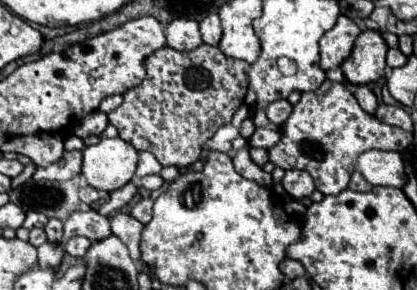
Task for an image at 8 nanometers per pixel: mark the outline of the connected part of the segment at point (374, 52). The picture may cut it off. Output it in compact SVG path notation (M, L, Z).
M365 29L355 41L353 53L341 65L345 77L353 85L365 85L381 79L385 75L385 55L389 47L383 35L375 29Z

